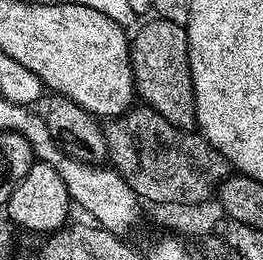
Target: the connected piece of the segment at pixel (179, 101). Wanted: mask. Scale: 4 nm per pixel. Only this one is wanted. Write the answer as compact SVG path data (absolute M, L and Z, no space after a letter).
M154 17L153 22L149 22L146 26L138 25L136 27L137 35L132 35L129 44L129 59L131 60L131 68L133 69L133 85L135 94L144 105L150 106L155 112L159 112L159 116L163 116L163 120L167 120L167 124L171 124L180 130L192 131L197 124L195 116L195 92L191 84L191 64L189 63L189 37L185 31L185 27L179 24L171 24L171 20L163 20Z

